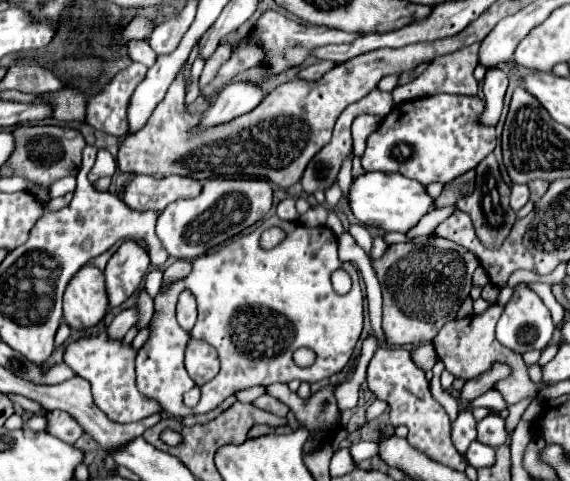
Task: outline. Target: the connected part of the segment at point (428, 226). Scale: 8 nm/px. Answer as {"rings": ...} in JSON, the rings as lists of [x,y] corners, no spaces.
{"rings":[[[434,208],[434,210],[430,210],[414,228],[410,228],[408,232],[406,232],[406,238],[416,238],[416,236],[426,236],[426,234],[432,234],[434,230],[436,230],[436,226],[442,222],[442,220],[446,220],[448,216],[452,214],[452,208]]]}

